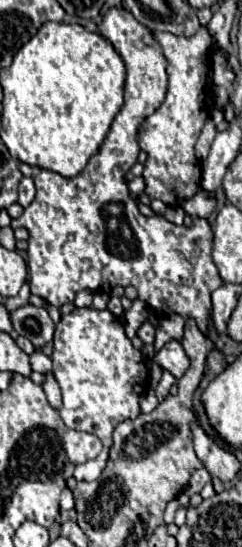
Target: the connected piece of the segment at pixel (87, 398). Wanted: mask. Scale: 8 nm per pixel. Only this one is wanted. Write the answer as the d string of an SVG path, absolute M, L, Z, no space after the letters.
M90 307L62 315L54 333L52 361L52 375L62 389L62 421L70 429L94 433L106 449L94 461L86 461L74 471L78 481L94 481L108 461L114 427L128 417L136 419L140 415L138 401L149 387L148 367L142 353L136 351L126 337L122 321L110 311L96 311Z

